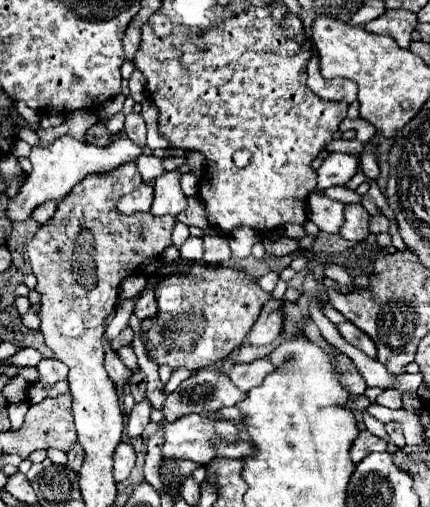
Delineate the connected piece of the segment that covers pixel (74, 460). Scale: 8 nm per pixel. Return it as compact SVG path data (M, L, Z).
M74 442L72 448L66 454L68 454L68 468L74 470L74 472L78 472L80 464L84 462L84 450L80 448L80 442Z

